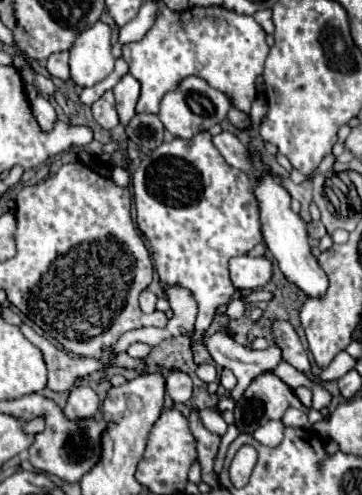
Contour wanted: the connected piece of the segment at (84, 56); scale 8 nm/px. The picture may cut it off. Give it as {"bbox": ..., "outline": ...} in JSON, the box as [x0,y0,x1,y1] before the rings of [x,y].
{"bbox":[70,22,114,88],"outline":[[[98,22],[84,30],[70,50],[70,78],[80,88],[102,82],[114,68],[110,28]]]}

